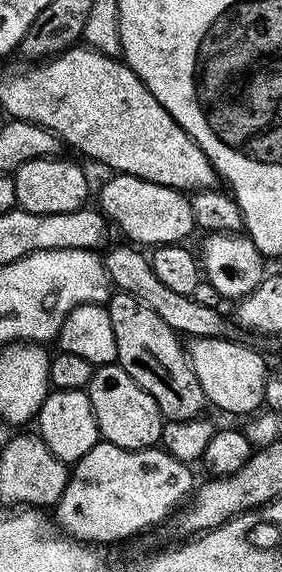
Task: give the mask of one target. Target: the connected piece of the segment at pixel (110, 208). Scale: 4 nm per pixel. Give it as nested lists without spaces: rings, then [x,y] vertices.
[[[114,173],[109,177],[111,179],[102,187],[100,211],[109,222],[111,219],[130,238],[127,240],[138,245],[143,245],[142,243],[150,243],[149,245],[185,244],[186,238],[193,232],[195,233],[192,205],[181,190],[165,187],[135,175]]]

